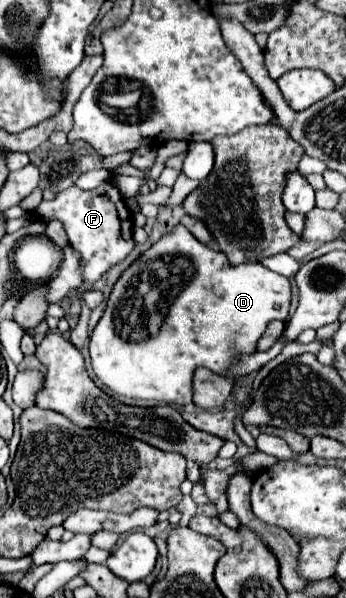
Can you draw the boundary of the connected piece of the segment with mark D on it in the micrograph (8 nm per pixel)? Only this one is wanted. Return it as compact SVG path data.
M179 224L169 236L163 236L157 244L153 244L133 266L129 266L123 276L119 278L119 282L115 284L111 296L109 296L109 302L107 302L107 308L105 308L105 314L101 316L99 324L95 326L93 334L91 334L91 340L89 340L89 354L91 354L91 366L93 366L93 372L95 376L107 386L111 388L113 392L121 394L121 396L127 396L127 398L133 398L133 400L157 400L157 402L165 402L165 404L179 404L179 406L185 406L185 404L191 404L191 398L193 398L193 392L191 392L191 378L193 378L193 370L197 366L203 366L223 378L227 378L229 374L229 368L233 366L233 360L235 356L241 356L241 354L253 354L257 352L257 340L263 336L263 332L267 330L267 324L271 320L285 320L287 314L289 314L289 306L291 306L291 282L287 276L281 276L277 272L271 272L269 268L265 268L263 264L255 262L247 262L247 264L239 264L239 266L231 266L227 262L227 256L219 250L213 250L205 244L201 244L195 236L191 236L191 232Z

